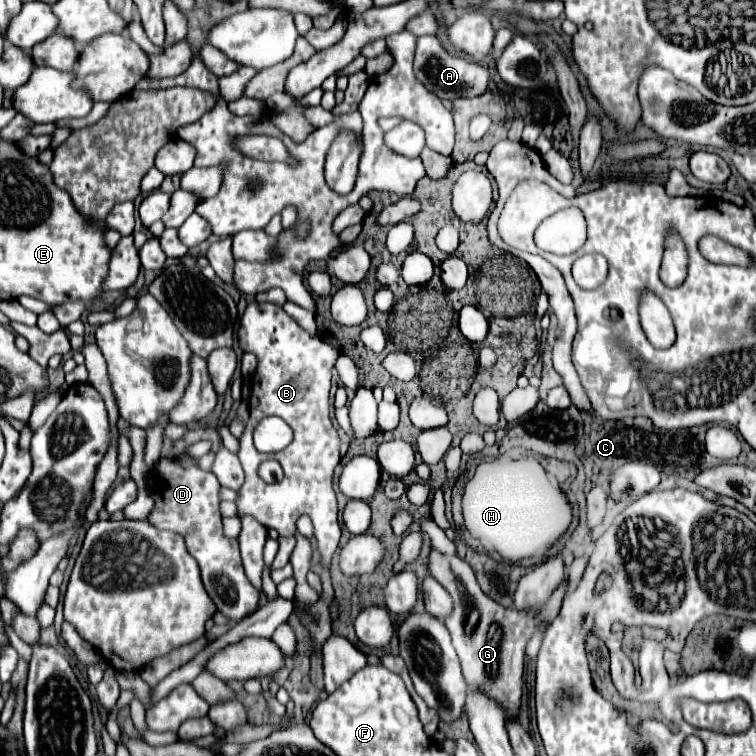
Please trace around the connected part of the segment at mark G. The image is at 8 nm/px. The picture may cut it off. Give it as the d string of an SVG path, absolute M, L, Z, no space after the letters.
M431 550L429 556L429 570L431 576L453 596L455 608L451 616L447 616L445 624L453 638L453 646L459 654L461 668L469 690L481 690L487 698L495 700L503 710L507 720L515 720L519 716L519 702L521 702L521 688L523 688L523 664L525 664L525 644L535 632L541 620L553 620L561 608L561 600L565 594L565 584L561 584L541 616L533 618L517 608L499 606L495 600L483 594L477 584L477 578L467 562L459 556L443 556L437 550Z

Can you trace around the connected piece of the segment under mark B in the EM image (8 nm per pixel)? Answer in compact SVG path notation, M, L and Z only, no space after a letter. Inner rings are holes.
M251 302L243 316L239 319L239 329L237 330L237 338L239 338L239 348L243 352L251 352L257 356L257 368L253 374L253 382L251 382L251 396L249 396L249 420L247 420L247 428L241 436L241 450L239 450L239 460L243 464L245 470L245 484L239 490L239 502L237 502L237 510L239 514L251 514L255 516L265 528L275 528L279 532L279 536L293 536L295 532L295 522L301 514L311 516L313 520L313 528L315 528L315 538L317 538L317 546L321 552L321 560L323 564L331 564L331 558L339 546L339 536L341 536L341 528L339 528L339 512L337 512L337 500L335 500L335 492L333 492L333 470L339 464L341 456L339 456L339 436L329 420L329 388L331 388L331 370L339 358L339 350L335 350L333 346L317 338L317 336L309 336L289 314L285 314L285 310L281 310L275 304L259 304L259 302ZM265 416L279 416L283 418L295 432L293 442L275 454L261 454L257 452L257 448L253 446L253 428L257 426L257 422ZM263 460L279 460L281 468L283 468L283 480L281 482L273 482L267 484L259 478L257 468Z

